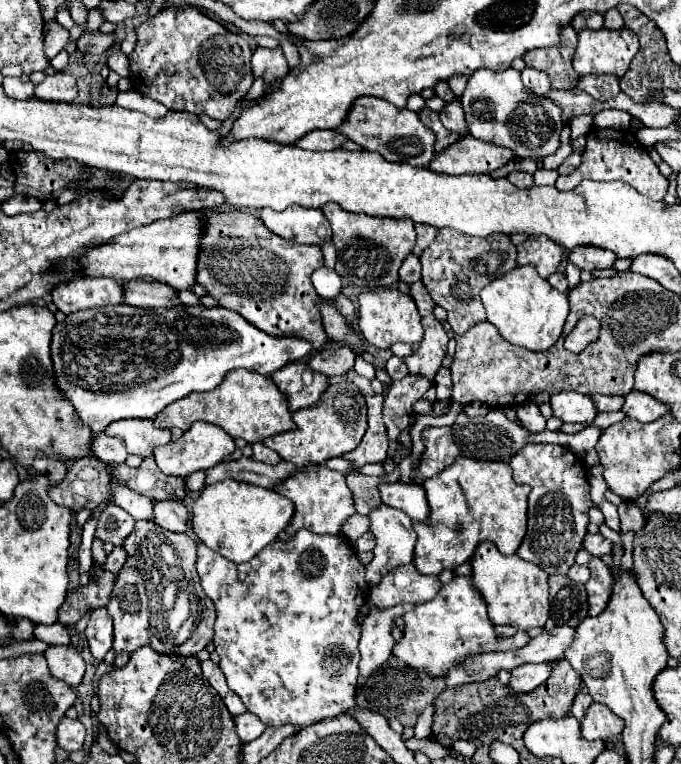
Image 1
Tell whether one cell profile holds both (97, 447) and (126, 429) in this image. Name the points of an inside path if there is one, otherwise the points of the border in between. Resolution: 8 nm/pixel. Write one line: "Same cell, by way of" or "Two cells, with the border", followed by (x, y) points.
Two cells, with the border (105, 433), (108, 436), (118, 437), (124, 440), (129, 455)

